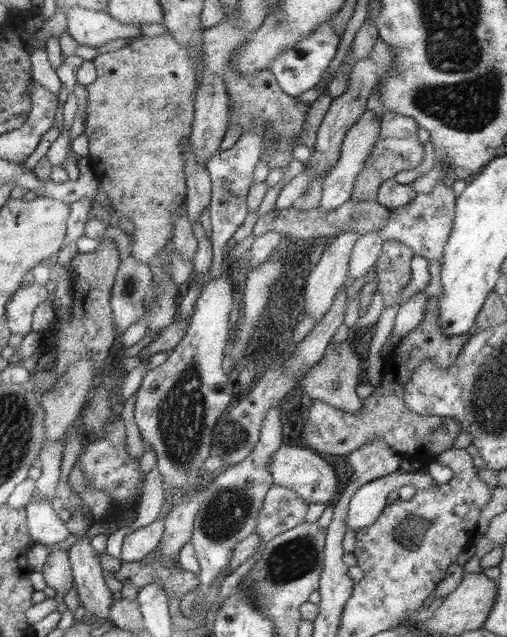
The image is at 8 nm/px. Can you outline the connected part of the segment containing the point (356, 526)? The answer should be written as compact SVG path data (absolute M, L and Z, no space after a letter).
M396 471L367 482L357 488L349 498L348 511L343 525L346 530L358 532L368 528L387 505L387 495L393 489L413 486L416 490L430 490L439 486L427 474L415 471Z

